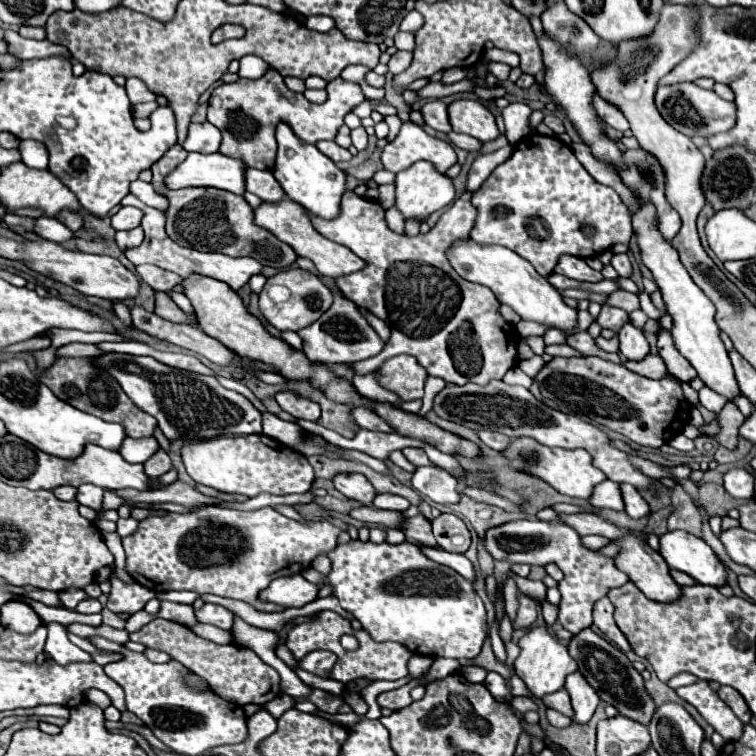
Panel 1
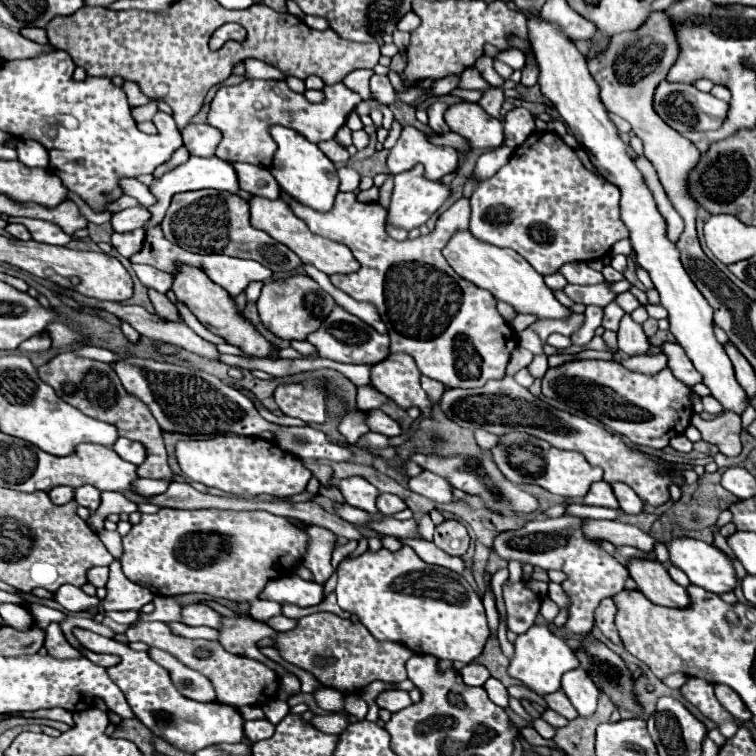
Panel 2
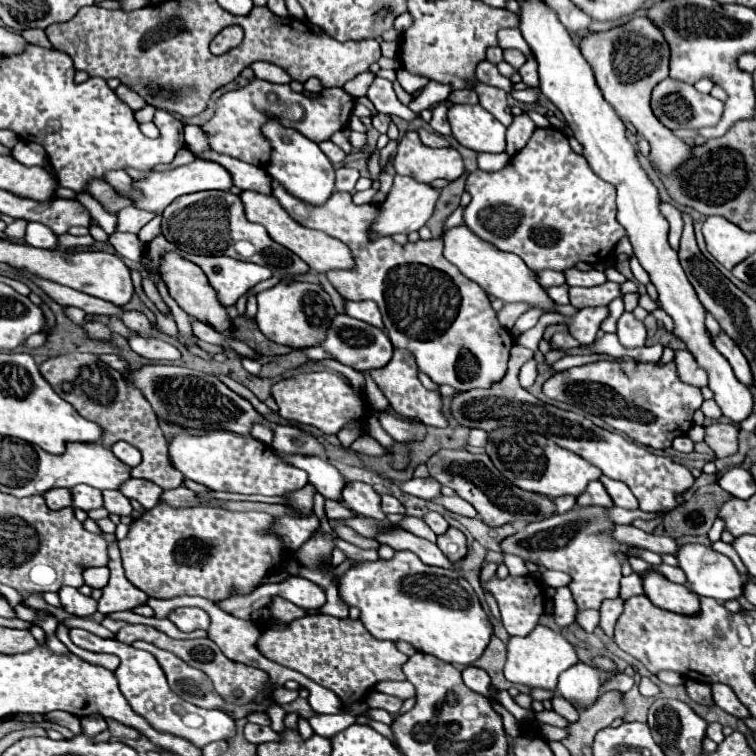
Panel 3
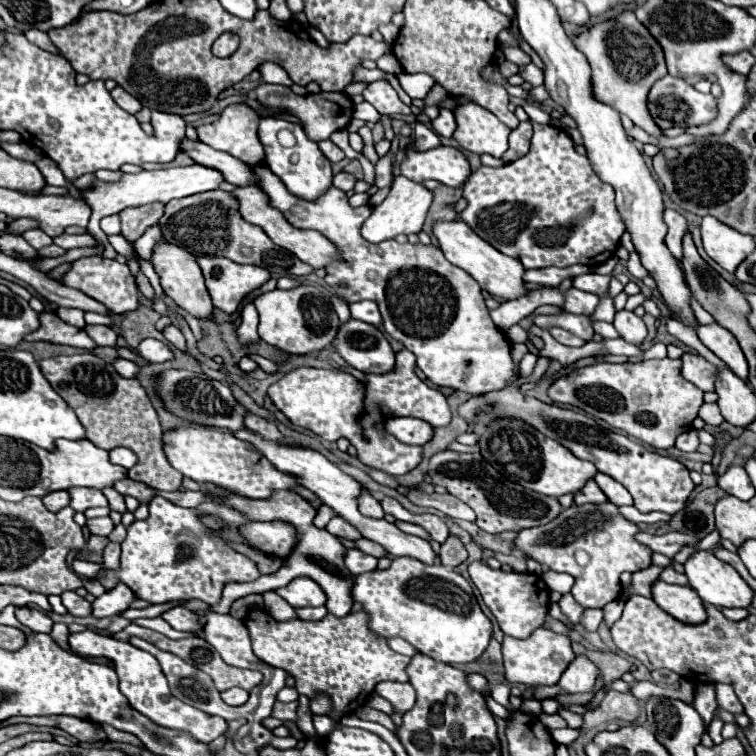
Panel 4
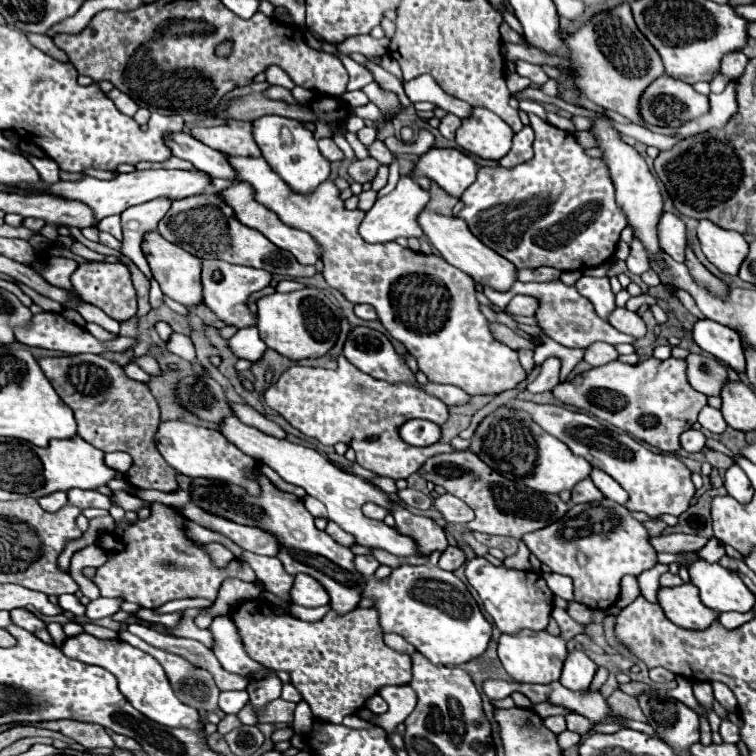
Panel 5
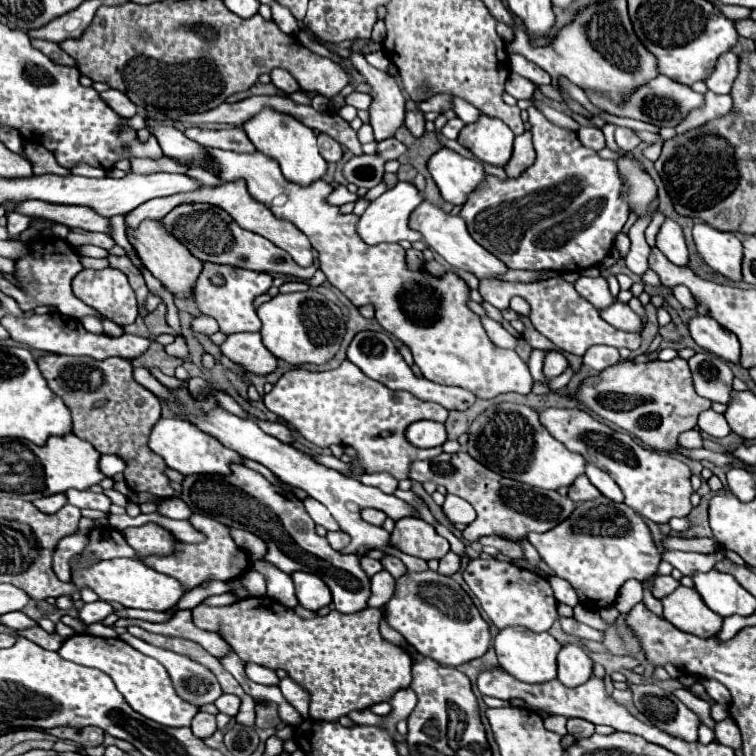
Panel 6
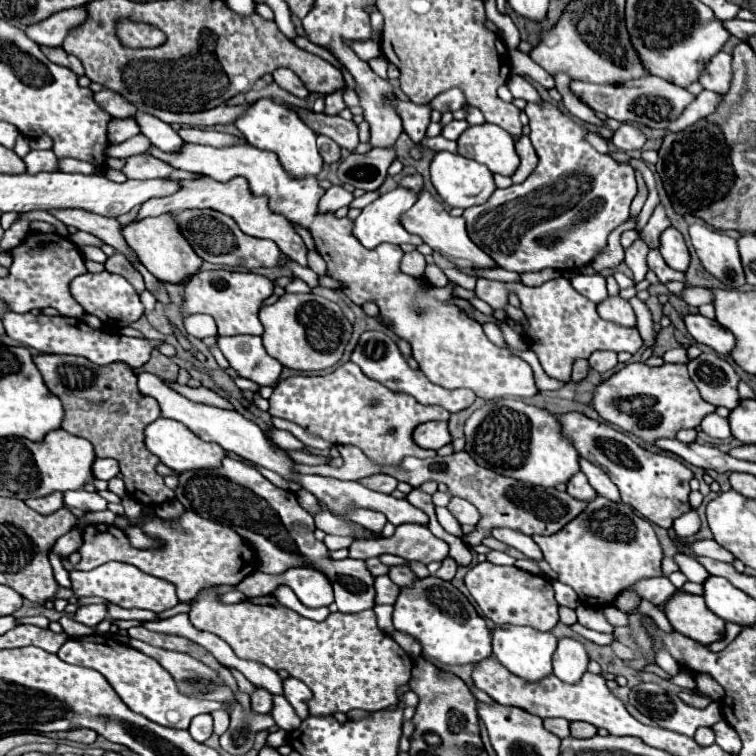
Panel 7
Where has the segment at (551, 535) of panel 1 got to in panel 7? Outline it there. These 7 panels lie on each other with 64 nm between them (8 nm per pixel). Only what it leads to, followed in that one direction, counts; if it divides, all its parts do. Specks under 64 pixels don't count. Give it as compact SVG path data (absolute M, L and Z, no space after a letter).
M602 496L590 500L580 516L556 534L536 534L532 540L540 546L544 560L558 574L558 580L572 586L580 602L592 608L612 604L628 584L662 574L662 548L650 522L638 516L630 506L604 500Z

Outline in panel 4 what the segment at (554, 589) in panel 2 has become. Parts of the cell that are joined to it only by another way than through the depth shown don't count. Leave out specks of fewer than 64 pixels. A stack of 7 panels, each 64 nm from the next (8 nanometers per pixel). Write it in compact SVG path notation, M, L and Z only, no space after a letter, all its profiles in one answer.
M562 594L560 602L558 602L562 614L572 622L572 624L578 624L580 622L580 616L582 616L582 606L576 604L576 600L572 598L572 594Z

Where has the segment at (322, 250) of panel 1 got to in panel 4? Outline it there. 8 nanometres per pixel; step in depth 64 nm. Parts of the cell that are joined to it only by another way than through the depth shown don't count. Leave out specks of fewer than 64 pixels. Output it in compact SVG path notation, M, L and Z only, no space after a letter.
M236 188L236 190L234 190L234 196L236 196L238 202L240 202L240 214L242 214L242 218L244 218L246 222L260 226L260 228L272 238L274 244L278 244L278 246L282 246L284 250L296 254L302 262L310 264L314 270L326 268L328 264L332 264L332 262L338 260L340 252L338 252L338 248L336 248L334 242L326 240L324 234L320 234L320 232L316 232L316 230L300 230L300 228L292 226L292 224L278 212L278 208L274 208L274 206L270 204L270 198L268 198L264 192L260 192L260 188Z

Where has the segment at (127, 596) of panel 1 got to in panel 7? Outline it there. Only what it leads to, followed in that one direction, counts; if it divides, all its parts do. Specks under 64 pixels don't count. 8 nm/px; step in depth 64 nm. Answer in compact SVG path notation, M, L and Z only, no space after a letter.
M90 604L90 606L80 606L80 608L76 610L74 620L82 622L82 624L86 624L86 626L90 626L90 628L94 628L94 626L100 624L106 616L108 616L106 604Z

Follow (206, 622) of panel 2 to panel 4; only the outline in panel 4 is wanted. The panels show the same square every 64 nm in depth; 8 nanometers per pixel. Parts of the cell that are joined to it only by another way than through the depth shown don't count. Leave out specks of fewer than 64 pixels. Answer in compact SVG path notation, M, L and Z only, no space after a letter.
M174 606L168 612L162 614L162 618L174 628L174 630L182 630L182 632L198 632L204 626L200 624L200 616L194 610L182 608L182 606Z

